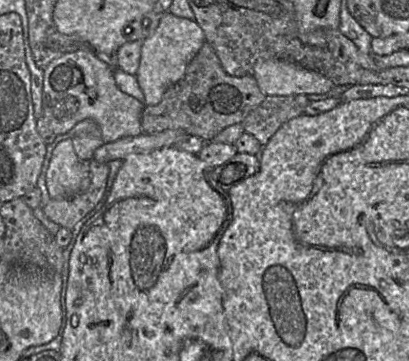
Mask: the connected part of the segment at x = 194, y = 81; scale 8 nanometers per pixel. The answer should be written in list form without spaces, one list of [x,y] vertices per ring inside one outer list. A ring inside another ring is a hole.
[[[205,42],[186,67],[185,74],[165,91],[156,105],[145,105],[141,115],[143,133],[183,130],[209,142],[225,128],[242,121],[266,96],[252,75],[236,77],[222,67],[214,48]]]

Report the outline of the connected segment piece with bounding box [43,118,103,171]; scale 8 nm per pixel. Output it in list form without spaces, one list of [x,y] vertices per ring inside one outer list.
[[[89,118],[78,122],[67,133],[56,135],[54,139],[54,142],[47,144],[47,153],[43,165],[44,171],[48,167],[54,147],[60,141],[70,140],[78,158],[84,162],[93,159],[94,151],[103,144],[98,124]]]

